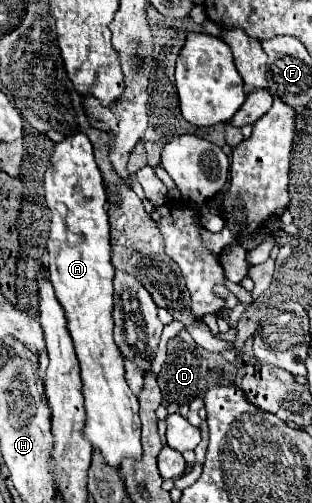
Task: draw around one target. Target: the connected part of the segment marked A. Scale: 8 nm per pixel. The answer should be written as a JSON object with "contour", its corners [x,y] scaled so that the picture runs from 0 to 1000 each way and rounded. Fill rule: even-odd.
{"contour":[[[237,266],[212,270],[199,282],[173,290],[173,302],[160,306],[160,326],[141,346],[141,402],[154,417],[167,421],[167,445],[160,445],[160,473],[147,485],[154,497],[154,545],[160,561],[173,569],[173,584],[186,600],[199,604],[218,636],[218,660],[237,680],[244,712],[256,720],[256,751],[263,751],[263,783],[269,783],[269,811],[276,811],[276,851],[269,867],[288,875],[301,891],[314,891],[359,930],[378,930],[397,911],[442,915],[455,907],[449,887],[449,835],[442,835],[442,791],[423,783],[397,755],[397,720],[391,704],[378,700],[378,688],[359,672],[359,549],[365,533],[353,525],[353,445],[346,445],[346,417],[340,410],[340,378],[327,366],[327,346],[301,322],[295,286],[276,274],[276,266]],[[186,406],[205,406],[212,425],[192,425]],[[224,457],[237,465],[263,465],[269,477],[250,489],[218,489],[205,461]]]}

